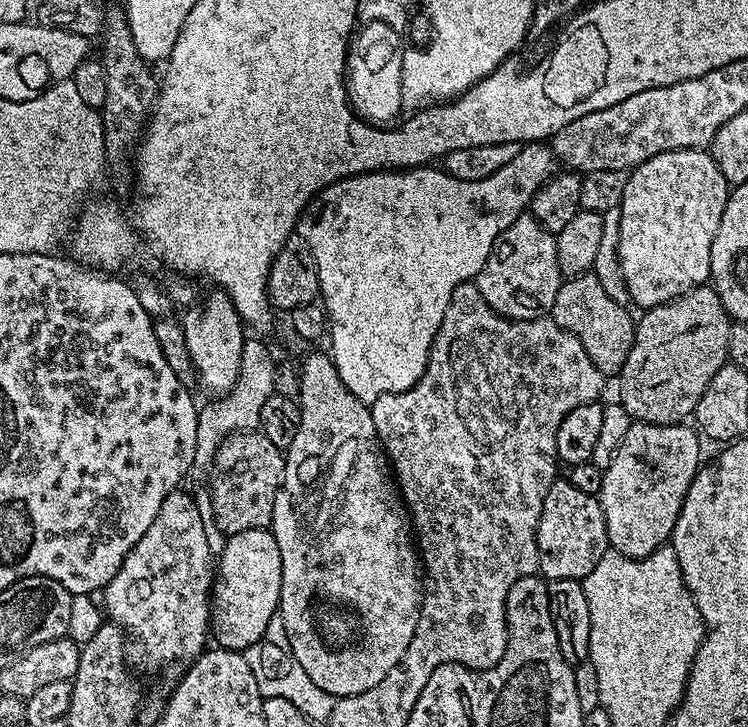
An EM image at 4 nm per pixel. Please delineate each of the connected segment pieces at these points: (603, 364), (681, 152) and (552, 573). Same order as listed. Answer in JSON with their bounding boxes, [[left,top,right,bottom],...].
[[550,274,636,374],[618,148,730,310],[536,478,610,582]]

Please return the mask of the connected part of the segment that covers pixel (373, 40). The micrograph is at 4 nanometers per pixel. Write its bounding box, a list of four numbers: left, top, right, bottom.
[348,20,412,128]

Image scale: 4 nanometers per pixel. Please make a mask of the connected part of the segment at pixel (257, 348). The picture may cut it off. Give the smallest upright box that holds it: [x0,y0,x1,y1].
[195,337,276,459]

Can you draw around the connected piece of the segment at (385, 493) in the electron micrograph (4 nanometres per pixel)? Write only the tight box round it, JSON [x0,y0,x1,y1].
[270,352,422,698]

